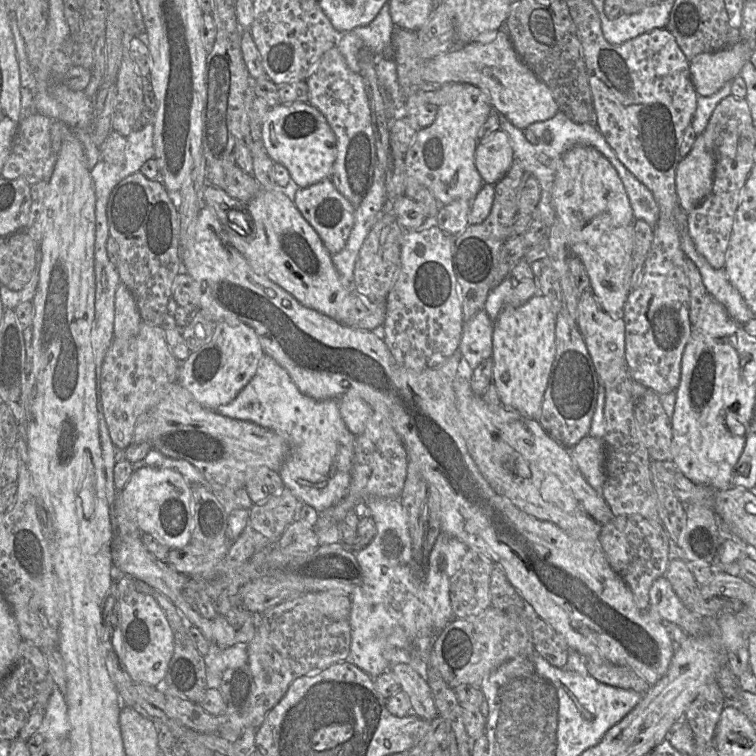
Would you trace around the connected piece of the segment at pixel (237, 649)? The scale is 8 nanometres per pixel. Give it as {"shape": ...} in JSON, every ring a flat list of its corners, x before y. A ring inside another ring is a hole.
{"shape":[[210,643,209,653,206,655,207,687,219,688,223,673,228,668,239,667,248,663,247,644,235,644,226,648,218,648]]}

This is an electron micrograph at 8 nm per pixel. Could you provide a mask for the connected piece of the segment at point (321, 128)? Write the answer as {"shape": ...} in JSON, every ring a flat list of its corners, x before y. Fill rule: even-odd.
{"shape":[[294,102,270,108,262,122,261,135,268,156,286,167,299,188,330,177,337,156,336,136,316,107,307,102]]}

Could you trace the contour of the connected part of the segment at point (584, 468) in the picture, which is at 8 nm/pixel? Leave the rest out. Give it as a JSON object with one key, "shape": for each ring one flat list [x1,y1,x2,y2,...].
{"shape":[[584,437,571,449,571,457,588,484,602,494,606,480,606,447,603,440]]}

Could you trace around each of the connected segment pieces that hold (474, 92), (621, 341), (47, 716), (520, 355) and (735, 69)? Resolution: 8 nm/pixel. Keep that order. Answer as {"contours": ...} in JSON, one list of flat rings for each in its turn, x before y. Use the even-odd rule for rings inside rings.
{"contours":[[[469,83,444,84,441,93,444,103,435,121,419,130,407,151,405,173,426,186,441,206,456,199,472,202,485,184,476,167,479,131,494,108,489,95]],[[591,290,583,292,577,305,577,324,596,370,599,384,611,383,621,371,626,371,625,324,605,312]],[[55,687,44,708,44,716,37,732,46,740,64,740,69,738,67,704,62,692]],[[536,294,517,308,504,306,494,324,491,356,492,384,501,404,538,420,555,354,556,315,543,295]],[[744,40,716,52,701,53,689,61,691,80,700,96,711,96,737,77,753,49]]]}

